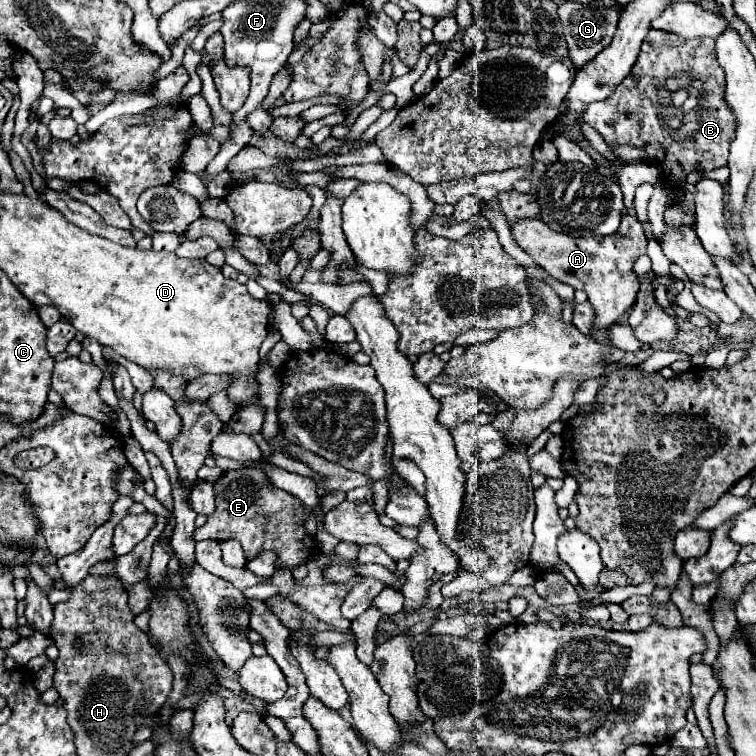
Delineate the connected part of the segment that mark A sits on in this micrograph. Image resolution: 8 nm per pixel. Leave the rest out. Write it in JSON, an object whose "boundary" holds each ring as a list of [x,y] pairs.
{"boundary":[[[629,214],[623,216],[619,230],[615,234],[604,236],[598,242],[594,242],[591,237],[571,238],[565,234],[557,234],[549,230],[547,224],[539,218],[513,222],[511,234],[517,240],[517,244],[549,276],[557,278],[563,284],[569,284],[575,290],[583,290],[589,296],[589,302],[595,310],[591,338],[595,338],[597,342],[607,342],[607,346],[611,346],[613,342],[607,336],[607,330],[633,308],[639,294],[639,280],[633,272],[633,262],[637,256],[645,254],[647,236],[637,217]]]}

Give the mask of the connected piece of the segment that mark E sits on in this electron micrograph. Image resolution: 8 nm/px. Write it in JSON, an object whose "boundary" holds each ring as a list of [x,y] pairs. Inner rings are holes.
{"boundary":[[[257,468],[229,470],[213,486],[215,486],[215,512],[207,518],[207,522],[201,528],[197,528],[193,532],[195,540],[217,540],[217,542],[227,540],[227,538],[239,540],[249,560],[255,558],[261,550],[273,550],[279,556],[277,566],[281,566],[281,568],[295,568],[295,566],[305,564],[307,560],[311,560],[319,554],[315,538],[309,536],[303,528],[303,522],[311,512],[305,510],[295,496],[291,496],[289,492],[273,486],[261,470],[257,470]]]}

